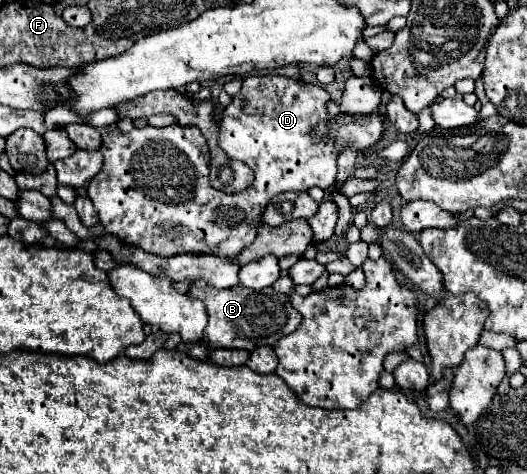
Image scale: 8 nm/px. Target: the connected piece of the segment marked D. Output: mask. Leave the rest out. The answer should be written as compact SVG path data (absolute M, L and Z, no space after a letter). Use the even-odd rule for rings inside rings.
M251 75L251 77L245 77L243 79L243 87L241 91L231 99L231 103L223 109L221 113L221 119L219 119L219 147L229 155L229 159L239 159L243 163L247 163L253 173L255 173L255 181L251 187L247 187L245 191L241 193L223 193L219 189L213 189L211 183L209 183L209 169L211 169L211 151L209 151L209 145L207 145L207 139L205 135L197 129L197 127L189 127L189 125L169 125L169 127L143 127L143 129L133 129L131 133L121 133L119 129L113 129L109 133L105 133L103 137L103 145L101 145L101 153L105 157L105 163L103 163L103 169L101 173L97 173L97 177L93 177L87 185L87 195L89 199L93 201L95 205L95 211L99 213L99 221L101 225L105 227L107 233L111 235L117 235L121 237L123 241L131 243L131 245L137 245L141 249L145 249L147 253L155 253L155 255L161 255L161 257L171 257L171 255L179 255L179 253L189 253L189 255L217 255L217 257L223 257L223 259L229 259L229 261L235 261L237 255L249 247L255 237L257 237L257 227L261 225L261 217L267 209L267 203L279 195L279 193L285 193L285 191L307 191L309 187L317 185L321 189L329 189L333 183L335 183L335 177L337 177L337 141L333 141L335 137L329 135L329 133L323 133L321 137L315 135L315 129L321 125L321 123L329 123L331 115L327 113L327 103L331 101L329 93L321 87L321 85L315 85L315 83L303 83L299 79L291 79L291 77L283 77L283 75Z

